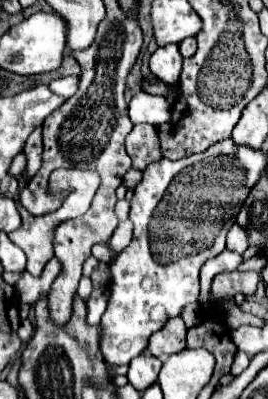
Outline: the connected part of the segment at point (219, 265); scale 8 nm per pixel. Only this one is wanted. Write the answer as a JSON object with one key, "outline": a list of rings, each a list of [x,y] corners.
{"outline":[[[223,250],[219,256],[211,258],[205,262],[205,266],[201,268],[201,294],[199,294],[199,304],[203,306],[205,300],[209,300],[209,288],[211,288],[211,280],[213,276],[221,274],[221,272],[229,272],[229,270],[237,270],[237,266],[243,262],[241,254],[231,252],[231,250]]]}

